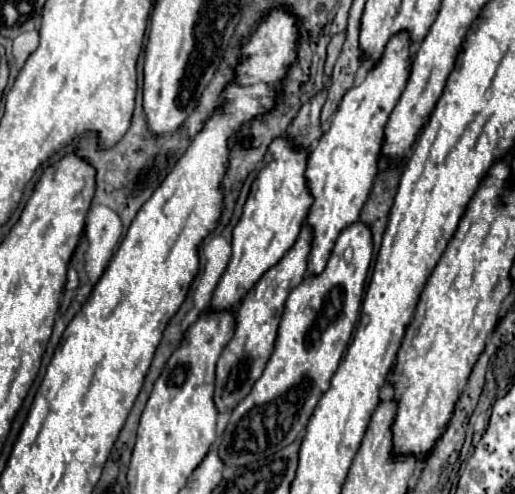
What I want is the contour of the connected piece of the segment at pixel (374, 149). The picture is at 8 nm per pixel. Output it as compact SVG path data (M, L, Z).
M406 33L394 35L386 45L380 63L368 71L366 79L358 87L352 87L344 95L336 115L332 117L330 129L320 137L318 147L308 157L306 183L314 199L304 221L312 231L308 275L320 275L320 271L324 271L324 263L328 263L328 255L332 253L332 247L340 231L356 223L360 217L360 211L368 199L374 177L378 173L384 127L408 79L410 55L412 51L408 35Z

